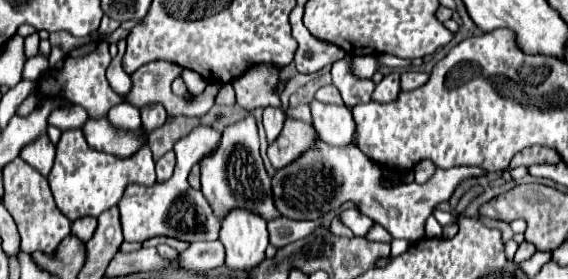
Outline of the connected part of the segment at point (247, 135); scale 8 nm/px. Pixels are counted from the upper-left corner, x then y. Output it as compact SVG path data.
M245 118L225 128L217 152L201 162L201 190L219 218L223 218L233 208L247 208L255 214L261 214L265 220L279 218L279 212L271 198L271 178L267 176L263 160L259 156L255 118Z

